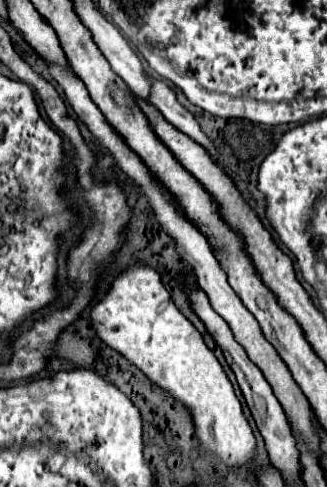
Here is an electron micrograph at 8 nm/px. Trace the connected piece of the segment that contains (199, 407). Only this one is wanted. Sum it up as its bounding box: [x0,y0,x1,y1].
[92,265,256,465]

